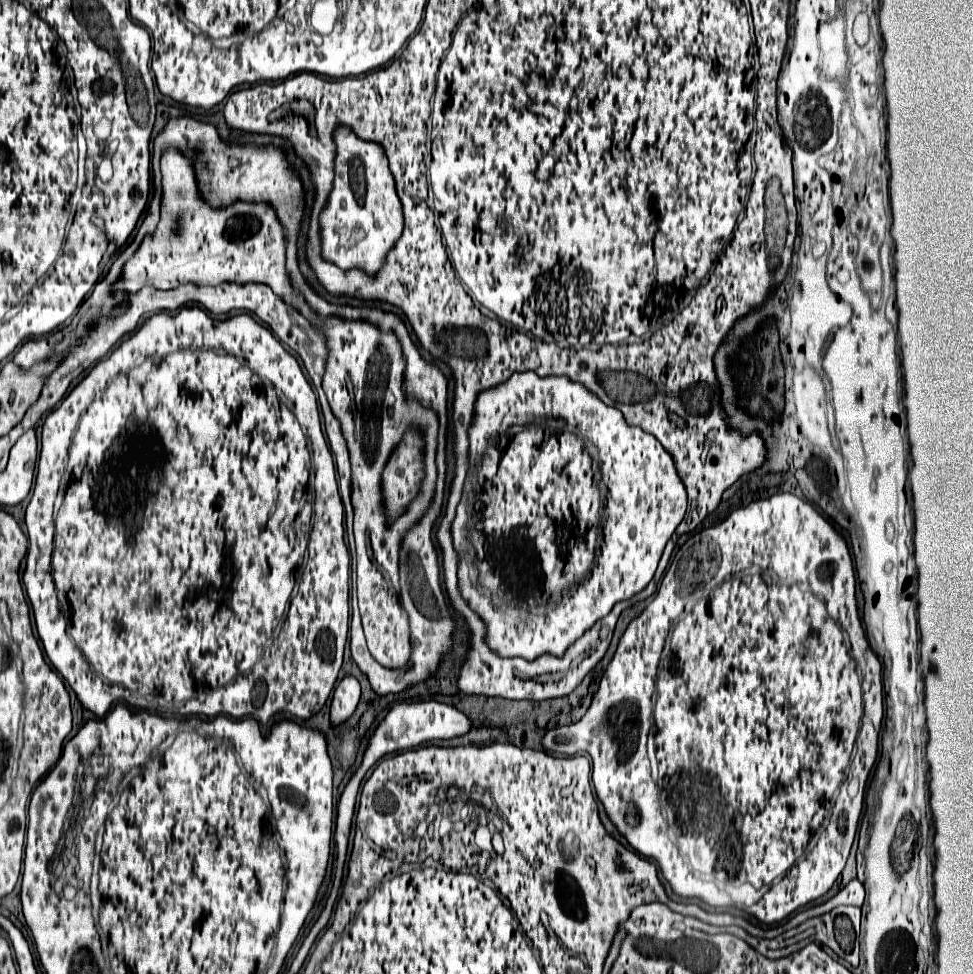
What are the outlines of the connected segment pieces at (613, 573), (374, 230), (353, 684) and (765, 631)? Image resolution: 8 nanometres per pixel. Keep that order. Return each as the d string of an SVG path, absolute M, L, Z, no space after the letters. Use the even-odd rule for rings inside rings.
M523 371L523 373L511 375L511 379L507 379L507 383L499 383L499 387L481 391L479 399L475 399L475 415L471 419L471 427L467 429L467 435L469 435L467 461L469 461L469 467L471 467L471 463L476 463L477 473L466 477L462 498L456 510L457 515L451 527L453 545L460 557L458 579L461 597L483 619L485 629L487 629L485 643L491 651L495 651L495 655L499 655L499 657L523 657L527 661L535 661L539 655L545 655L545 653L559 657L567 651L567 647L571 647L571 643L575 643L575 639L579 639L579 635L589 631L599 619L607 617L615 603L631 599L633 595L637 595L639 591L643 591L649 585L649 581L655 575L657 563L663 555L667 541L671 539L671 535L675 533L675 529L679 527L679 523L683 521L683 515L687 511L687 489L683 487L683 481L679 479L679 471L677 471L671 455L667 455L663 445L651 433L643 431L641 427L629 425L619 409L605 405L601 399L597 399L595 393L591 393L581 383L575 383L563 375L541 379L533 371ZM513 425L515 427L521 425L523 429L513 433L513 429L515 429ZM583 435L599 447L599 471L593 465L593 459L583 449ZM493 439L495 439L495 443L487 445ZM476 479L483 481L483 505L481 505L481 513L475 517L475 523L471 525L466 537L466 529L469 527L474 511L473 504L477 493L475 489ZM475 577L477 577L477 585L483 587L483 591L487 591L487 595L481 595L479 587L475 587Z
M335 127L335 179L327 197L327 205L319 213L321 257L343 271L359 267L375 277L387 251L399 241L403 231L403 207L395 191L383 145L359 139L349 127Z
M353 675L343 677L343 681L337 685L337 689L333 693L333 701L331 701L333 725L339 725L347 717L351 717L351 713L355 711L355 707L359 703L359 695L361 695L359 681Z
M777 493L769 499L753 501L751 505L733 511L721 525L699 531L699 535L693 535L677 551L675 569L665 573L653 601L625 629L619 641L617 653L601 677L599 691L595 693L589 711L575 725L549 729L543 735L541 745L549 753L563 755L563 753L573 753L573 751L587 751L591 755L593 764L591 779L599 801L605 805L607 815L617 825L621 835L627 837L633 849L657 861L663 877L671 883L677 895L685 898L698 898L711 906L725 907L725 883L729 877L723 867L729 867L727 869L729 873L731 871L737 873L741 881L749 881L753 887L769 885L769 891L753 907L747 907L745 911L755 915L759 921L771 925L771 923L783 921L787 915L807 905L809 901L815 901L821 895L825 895L845 867L851 843L857 833L859 815L863 809L865 781L877 759L877 739L879 739L879 729L882 728L883 721L882 670L880 659L877 659L877 655L869 649L869 643L865 639L865 631L859 619L857 601L855 601L855 569L853 569L853 561L851 561L845 539L833 529L833 525L809 501L803 501L793 493ZM687 583L697 589L693 595L687 595ZM865 699L869 699L869 715L863 713ZM651 713L653 713L653 723L655 723L655 745L657 745L657 759L659 759L659 787L651 779L649 757L647 757L647 735L651 729ZM851 779L859 781L859 789L855 795L847 793L847 785ZM831 793L837 793L837 795L835 795L835 803L829 809ZM631 805L635 805L640 818L636 826L627 821L627 809Z

